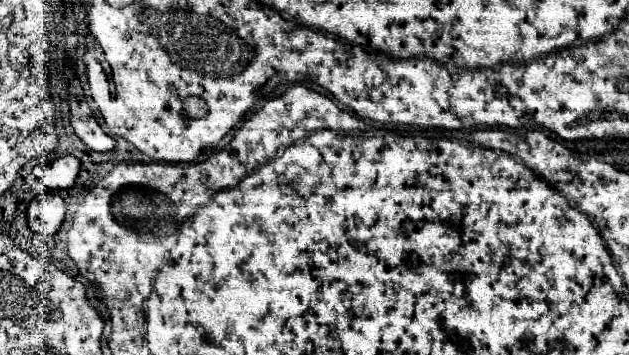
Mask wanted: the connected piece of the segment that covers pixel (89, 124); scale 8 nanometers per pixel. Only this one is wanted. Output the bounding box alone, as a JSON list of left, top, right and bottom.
[70,101,116,151]

